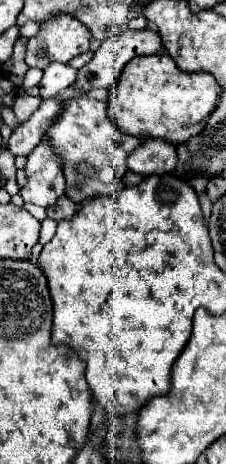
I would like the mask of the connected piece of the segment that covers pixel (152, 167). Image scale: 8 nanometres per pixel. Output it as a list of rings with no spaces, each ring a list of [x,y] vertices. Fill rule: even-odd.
[[[146,139],[144,145],[130,155],[128,169],[140,173],[142,177],[166,175],[174,171],[176,161],[176,147],[172,143],[164,139]]]

